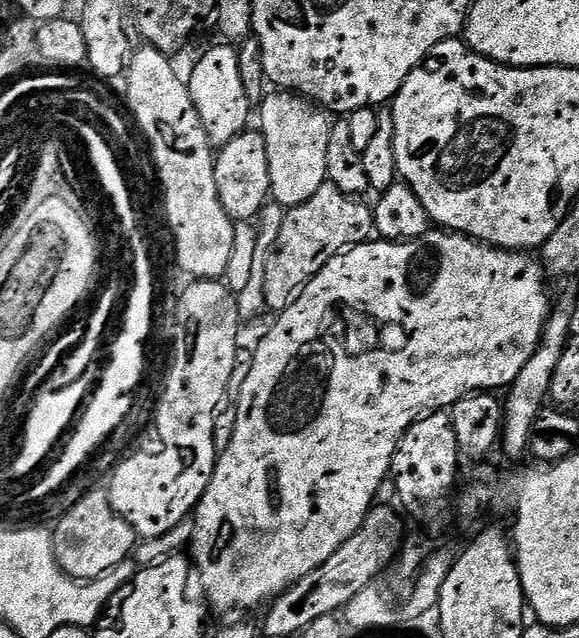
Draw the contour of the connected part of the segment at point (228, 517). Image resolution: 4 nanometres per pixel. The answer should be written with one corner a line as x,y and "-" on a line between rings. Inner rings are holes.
436,227
436,228
433,228
433,229
432,229
432,230
431,230
431,231
430,231
430,232
429,232
429,233
427,233
427,234
426,234
426,235
422,235
422,236
421,236
421,237
414,237
414,238
412,238
412,240
411,240
411,241
386,241
386,240
383,240
383,239
369,239
369,240
367,240
367,241
365,241
365,242
364,242
364,244
363,244
363,245
355,245
355,246
354,246
354,248
352,248
352,249
345,249
345,250
344,250
344,252
343,252
343,253
340,253
340,254
338,254
338,255
337,255
337,256
336,256
336,257
335,257
335,258
334,258
334,259
330,259
330,263
326,263
326,267
322,267
322,271
318,271
318,275
314,275
314,279
310,279
310,283
309,283
309,284
308,284
308,285
305,285
305,286
304,286
304,288
303,288
303,289
301,289
301,290
300,290
300,292
299,292
299,294
298,294
298,296
297,296
297,298
296,298
296,300
295,300
295,301
293,301
293,302
292,302
292,304
291,304
291,305
289,305
289,306
288,306
288,308
287,308
287,309
285,309
285,310
283,310
283,312
281,312
281,313
280,313
280,314
279,314
279,316
277,316
277,317
280,317
280,318
278,318
278,319
277,319
277,321
276,321
276,322
274,322
274,323
273,323
273,325
272,325
272,330
270,330
270,331
269,331
269,333
268,333
268,334
266,334
266,335
265,335
265,337
264,337
264,338
262,338
262,339
261,339
261,341
260,341
260,346
258,346
258,347
257,347
257,349
256,349
256,354
254,354
254,355
253,355
253,357
252,357
252,366
250,366
250,367
249,367
249,369
248,369
248,374
246,374
246,375
245,375
245,377
244,377
244,382
242,382
242,383
241,383
241,385
240,385
240,402
238,402
238,403
237,403
237,405
236,405
236,426
234,426
234,427
233,427
233,429
232,429
232,438
230,438
230,439
229,439
229,441
228,441
228,446
226,446
226,447
225,447
225,449
224,449
224,446
223,446
223,449
222,449
222,452
221,452
221,453
220,453
220,454
219,454
219,456
217,456
217,458
216,458
216,470
215,470
215,471
214,471
214,475
213,475
213,476
212,476
212,478
211,478
211,479
210,479
210,483
209,483
209,484
208,484
208,486
207,486
207,487
206,487
206,491
205,491
205,492
204,492
204,494
203,494
203,495
202,495
202,499
201,499
201,500
200,500
200,504
199,504
199,505
197,505
197,506
196,506
196,508
195,508
195,510
194,510
194,520
195,520
195,522
196,522
196,530
195,530
195,531
194,531
194,535
193,535
193,536
192,536
192,539
191,539
191,542
190,542
190,550
191,550
191,549
192,549
192,553
191,553
191,552
190,552
190,561
191,561
191,564
192,564
192,565
193,565
193,566
195,566
195,568
196,568
196,565
197,565
197,567
198,567
198,568
200,568
200,585
201,585
201,587
202,587
202,588
204,588
204,593
205,593
205,595
206,595
206,596
208,596
208,601
209,601
209,602
208,602
208,601
207,601
207,604
208,604
208,605
209,605
209,606
211,606
211,605
210,605
210,604
212,604
212,605
213,605
213,607
214,607
214,608
216,608
216,609
217,609
217,611
218,611
218,612
220,612
220,613
232,613
232,612
234,612
234,611
235,611
235,609
252,609
252,608
254,608
254,607
255,607
255,605
261,605
261,607
264,607
264,606
267,606
267,605
268,605
268,604
269,604
269,602
271,602
271,601
272,601
272,600
273,600
273,599
275,599
275,598
277,598
277,597
279,597
279,596
280,596
280,594
281,594
281,593
285,593
285,592
286,592
286,590
288,590
288,589
289,589
289,587
290,587
290,586
292,586
292,584
294,584
294,582
295,582
295,581
297,581
297,580
298,580
298,579
302,579
302,578
303,578
303,577
305,577
305,576
306,576
306,575
310,575
310,571
314,571
314,570
315,570
315,569
317,569
317,568
318,568
318,567
322,567
322,563
326,563
326,559
330,559
330,555
334,555
334,551
338,551
338,547
342,547
342,543
346,543
346,539
350,539
350,538
351,538
351,537
353,537
353,535
354,535
354,534
355,534
355,533
358,533
358,532
360,532
360,530
361,530
361,529
363,529
363,528
364,528
364,520
365,520
365,519
366,519
366,515
367,515
367,514
368,514
368,512
370,512
370,511
371,511
371,510
372,510
372,507
373,507
373,505
375,505
375,504
377,504
377,501
378,501
378,497
376,497
376,492
378,492
378,491
379,491
379,489
380,489
380,484
382,484
382,483
383,483
383,481
385,481
385,482
387,482
387,481
388,481
388,480
389,480
389,477
390,477
390,474
391,474
391,472
392,472
392,456
393,456
393,455
394,455
394,451
395,451
395,450
396,450
396,448
397,448
397,447
398,447
398,443
399,443
399,442
400,442
400,440
401,440
401,439
402,439
402,435
406,435
406,431
407,431
407,430
408,430
408,429
409,429
409,427
410,427
410,426
412,426
412,424
413,424
413,423
414,423
414,422
415,422
415,421
417,421
417,419
418,419
418,418
420,418
420,417
422,417
422,416
424,416
424,414
426,414
426,413
430,413
430,412
433,412
433,411
444,411
444,410
447,410
447,409
448,409
448,408
449,408
449,407
451,407
451,406
453,406
453,405
455,405
455,404
456,404
456,402
458,402
458,401
460,401
460,400
461,400
461,399
462,399
462,398
463,398
463,397
466,397
466,396
469,396
469,395
471,395
471,394
473,394
473,393
478,393
478,392
481,392
481,391
500,391
500,390
496,390
496,389
501,389
501,391
504,391
504,390
507,390
507,389
508,389
508,388
509,388
509,387
510,387
510,386
512,386
512,384
513,384
513,383
514,383
514,379
518,379
518,375
519,375
519,374
520,374
520,372
521,372
521,371
522,371
522,367
526,367
526,363
530,363
530,355
534,355
534,351
535,351
535,350
536,350
536,348
538,348
538,346
540,346
540,336
542,336
542,334
544,334
544,325
545,325
545,324
546,324
546,322
547,322
547,321
548,321
548,318
549,318
549,316
550,316
550,300
549,300
549,301
548,301
548,289
547,289
547,287
546,287
546,286
544,286
544,281
545,281
545,282
546,282
546,270
545,270
545,268
544,268
544,266
543,266
543,264
541,264
541,262
540,262
540,261
539,261
539,260
537,260
537,258
536,258
536,261
535,261
535,259
534,259
534,258
532,258
532,257
535,257
535,256
533,256
533,254
532,254
532,253
531,253
531,252
528,252
528,251
517,251
517,250
514,250
514,249
498,249
498,248
496,248
496,246
494,246
494,245
487,245
487,243
486,243
486,242
484,242
484,241
475,241
475,240
474,240
474,239
473,239
473,238
472,238
472,237
467,237
467,235
466,235
466,234
464,234
464,233
453,233
453,232
451,232
451,231
445,231
445,230
443,230
443,229
441,229
441,228
439,228
439,227
-
335,305
348,305
348,306
347,306
347,308
348,308
348,309
349,309
349,310
354,310
354,309
372,309
372,313
376,313
376,317
384,317
384,318
386,318
386,320
388,320
388,321
396,321
396,322
397,322
397,323
398,323
398,327
399,327
399,328
400,328
400,329
401,329
401,331
403,331
403,332
404,332
404,333
405,333
405,334
406,334
406,348
405,348
405,349
404,349
404,350
403,350
403,351
401,351
401,353
399,353
399,354
398,354
398,355
389,355
389,354
388,354
388,353
372,353
372,354
370,354
370,355
369,355
369,356
368,356
368,357
359,357
359,359
358,359
358,358
356,358
356,357
344,357
344,353
343,353
343,352
342,352
342,351
341,351
341,349
340,349
340,345
336,345
336,341
324,341
324,340
322,340
322,335
323,335
323,334
324,334
324,331
325,331
325,328
326,328
326,326
327,326
327,324
328,324
328,322
329,322
329,320
330,320
330,318
331,318
331,317
332,317
332,316
333,316
333,313
332,313
332,308
334,308
334,307
335,307

